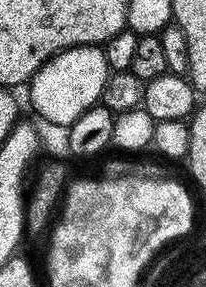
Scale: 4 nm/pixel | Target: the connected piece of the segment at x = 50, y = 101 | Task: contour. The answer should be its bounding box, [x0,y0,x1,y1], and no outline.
[28,45,111,128]

